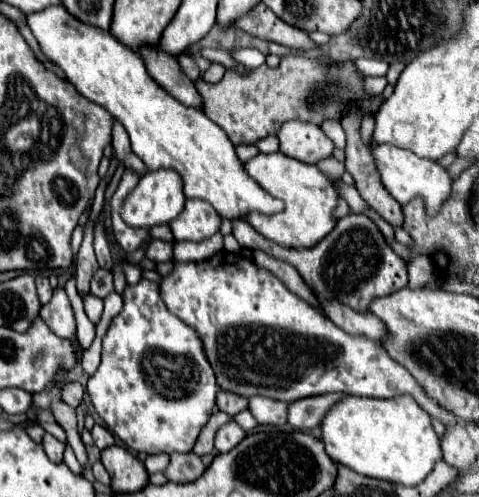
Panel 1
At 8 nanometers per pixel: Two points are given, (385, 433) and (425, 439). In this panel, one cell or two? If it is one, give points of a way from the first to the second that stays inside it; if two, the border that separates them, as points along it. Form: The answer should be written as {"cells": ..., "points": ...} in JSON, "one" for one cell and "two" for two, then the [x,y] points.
{"cells":"one","points":[[424,445]]}

